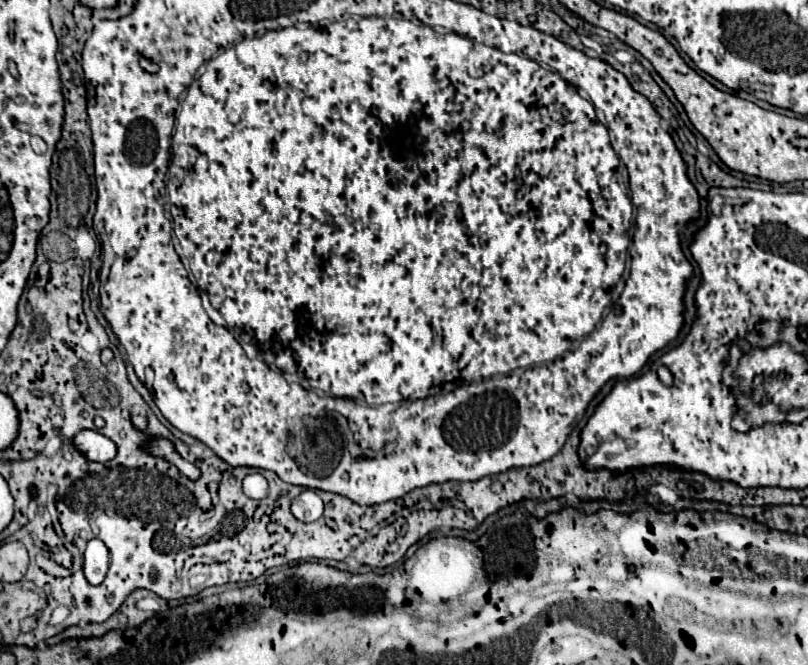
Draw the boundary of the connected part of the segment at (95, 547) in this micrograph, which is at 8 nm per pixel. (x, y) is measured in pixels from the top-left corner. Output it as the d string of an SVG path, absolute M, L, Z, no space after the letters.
M91 539L85 551L85 577L91 585L101 585L107 575L109 551L99 539Z

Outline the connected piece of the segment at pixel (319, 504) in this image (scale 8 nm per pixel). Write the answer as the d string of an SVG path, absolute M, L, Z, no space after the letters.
M305 489L303 493L299 493L293 499L291 513L303 523L311 523L323 515L323 501L319 499L319 495L315 491Z

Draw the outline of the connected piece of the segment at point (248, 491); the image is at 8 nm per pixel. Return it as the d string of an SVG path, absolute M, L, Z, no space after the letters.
M251 473L243 479L243 493L251 499L265 499L269 493L267 479L261 473Z

